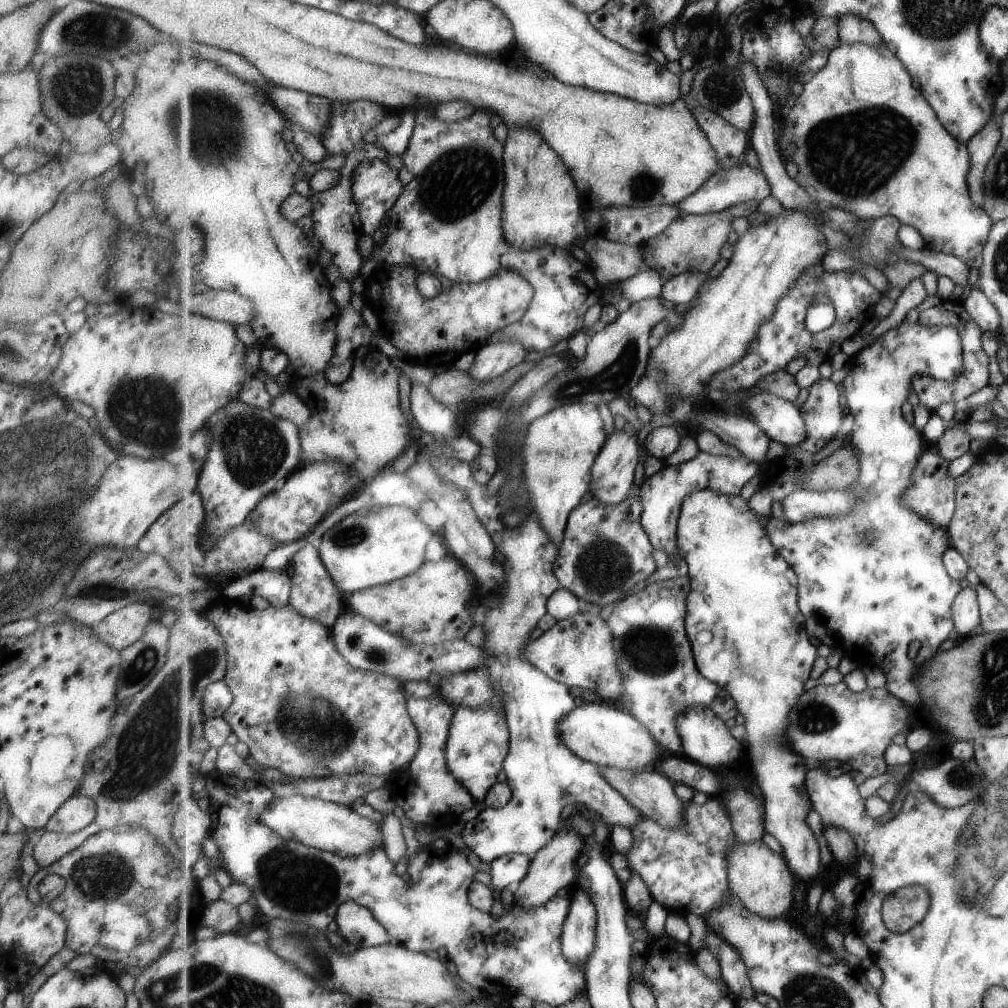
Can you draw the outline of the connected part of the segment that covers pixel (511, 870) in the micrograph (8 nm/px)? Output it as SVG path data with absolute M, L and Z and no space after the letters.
M509 853L492 860L490 864L490 886L503 890L511 882L521 882L529 874L532 857L523 853Z

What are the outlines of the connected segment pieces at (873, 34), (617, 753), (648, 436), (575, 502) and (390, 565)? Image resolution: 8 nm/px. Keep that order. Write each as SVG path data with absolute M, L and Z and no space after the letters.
M845 15L840 17L840 41L842 44L865 43L879 47L884 44L877 27L861 15Z
M601 700L575 707L560 722L563 742L583 760L597 763L601 767L617 767L630 771L643 771L661 762L666 752L653 733L631 712L615 706L601 704Z
M662 426L645 432L644 446L647 455L665 462L674 452L677 452L682 441L674 426Z
M573 403L540 416L529 424L528 432L525 476L533 506L530 511L540 518L542 527L559 547L572 510L591 495L592 466L608 439L605 420L596 404Z
M364 506L357 508L341 520L341 524L333 526L325 533L320 540L319 548L323 562L328 571L332 574L338 589L343 594L350 594L357 591L364 591L372 586L393 582L403 578L417 568L425 564L425 548L433 538L433 529L421 518L420 513L415 509L406 506L380 506L373 510L373 507Z

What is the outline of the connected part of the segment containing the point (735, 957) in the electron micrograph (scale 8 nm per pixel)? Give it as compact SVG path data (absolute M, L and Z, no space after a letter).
M713 930L708 932L703 948L710 948L718 954L722 966L722 976L735 1000L738 998L753 999L757 991L752 985L746 962L741 953L721 935Z

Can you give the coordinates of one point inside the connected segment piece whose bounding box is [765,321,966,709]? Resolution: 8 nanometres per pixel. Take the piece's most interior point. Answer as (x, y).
(876, 577)

